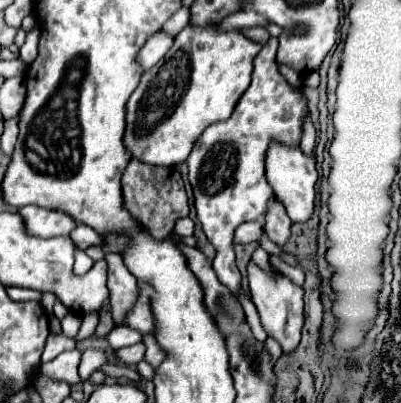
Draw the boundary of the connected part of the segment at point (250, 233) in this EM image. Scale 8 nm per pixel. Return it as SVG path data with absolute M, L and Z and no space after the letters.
M246 222L236 228L234 232L234 242L236 244L248 244L248 242L258 242L262 236L262 224L260 222Z

